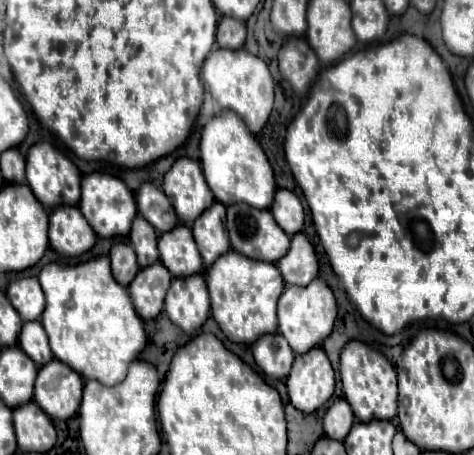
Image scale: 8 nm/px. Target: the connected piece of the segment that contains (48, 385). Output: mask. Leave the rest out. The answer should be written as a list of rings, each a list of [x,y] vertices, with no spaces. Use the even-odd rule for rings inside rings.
[[[58,359],[40,367],[34,383],[33,400],[52,419],[70,419],[78,413],[84,379]]]

